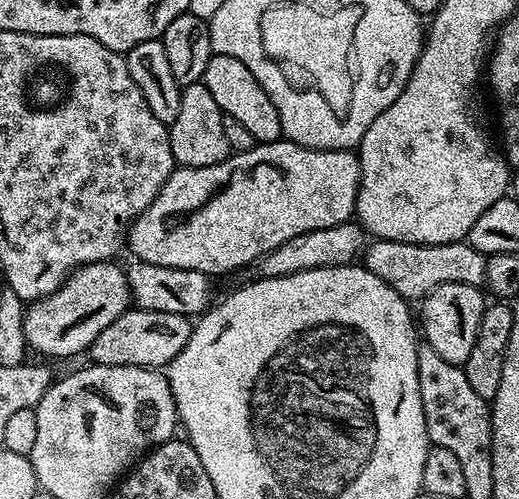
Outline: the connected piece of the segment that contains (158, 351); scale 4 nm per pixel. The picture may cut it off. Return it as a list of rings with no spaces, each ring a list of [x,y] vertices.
[[[129,308],[114,324],[102,328],[98,336],[89,344],[87,357],[98,366],[147,366],[164,368],[186,348],[186,340],[190,340],[193,323],[185,315],[174,312],[154,312]]]

